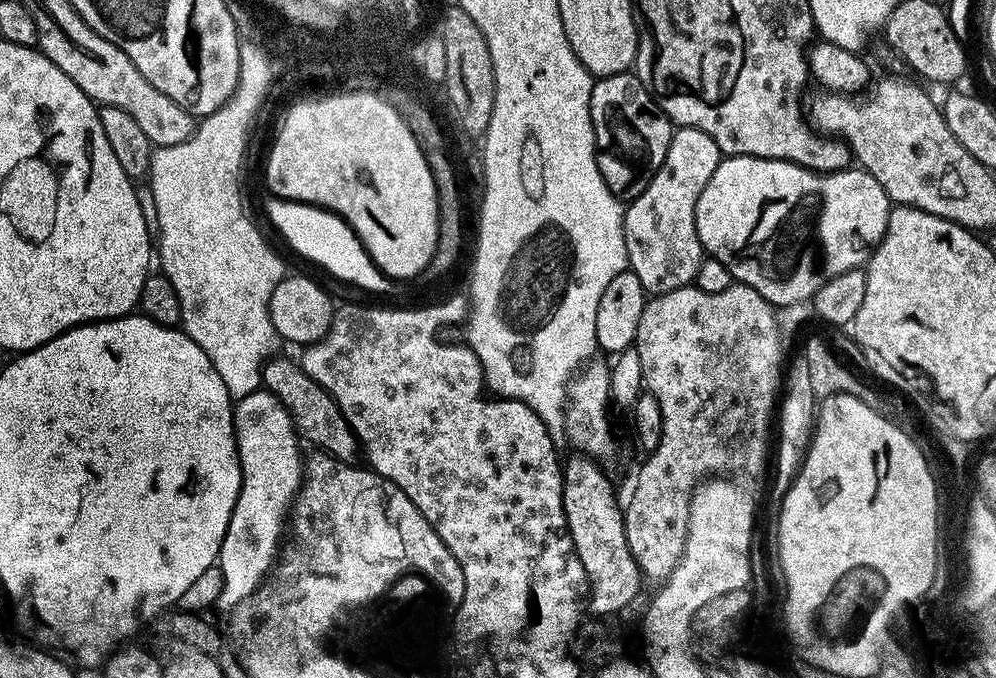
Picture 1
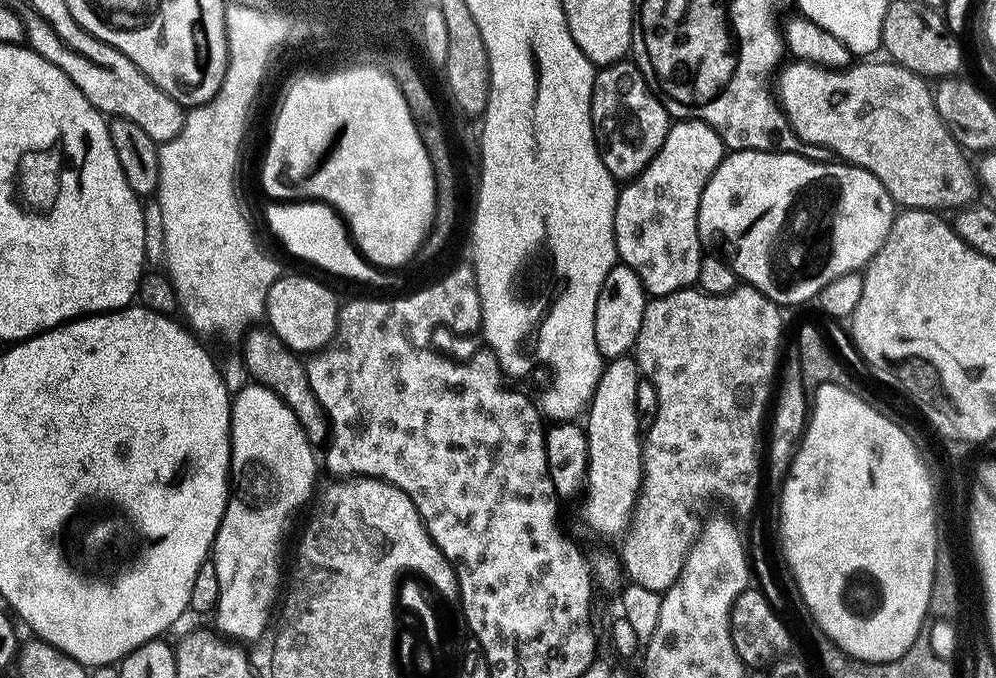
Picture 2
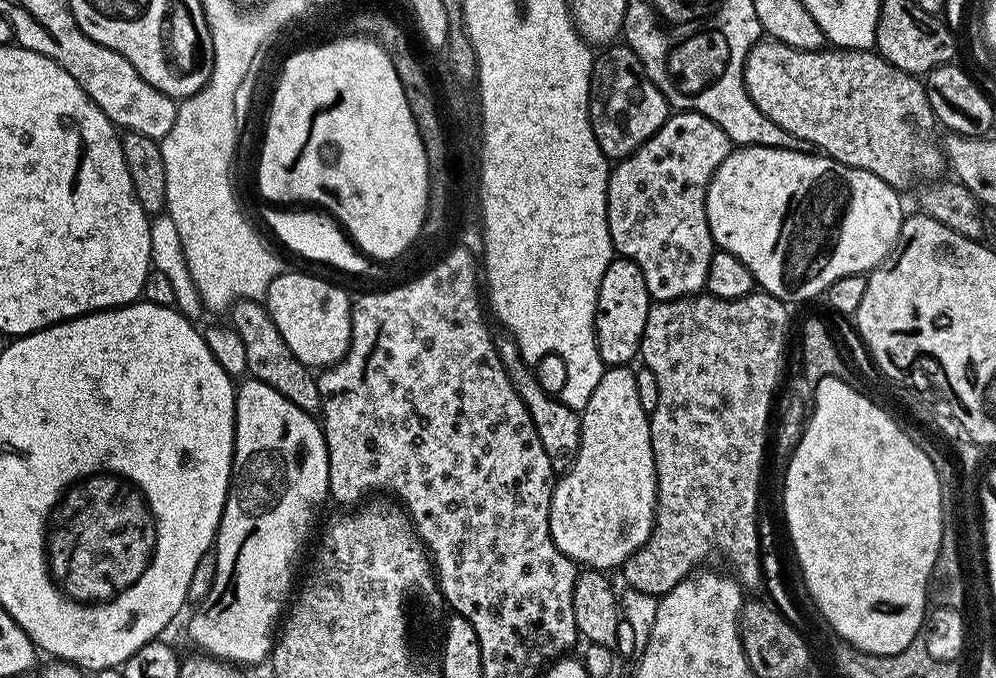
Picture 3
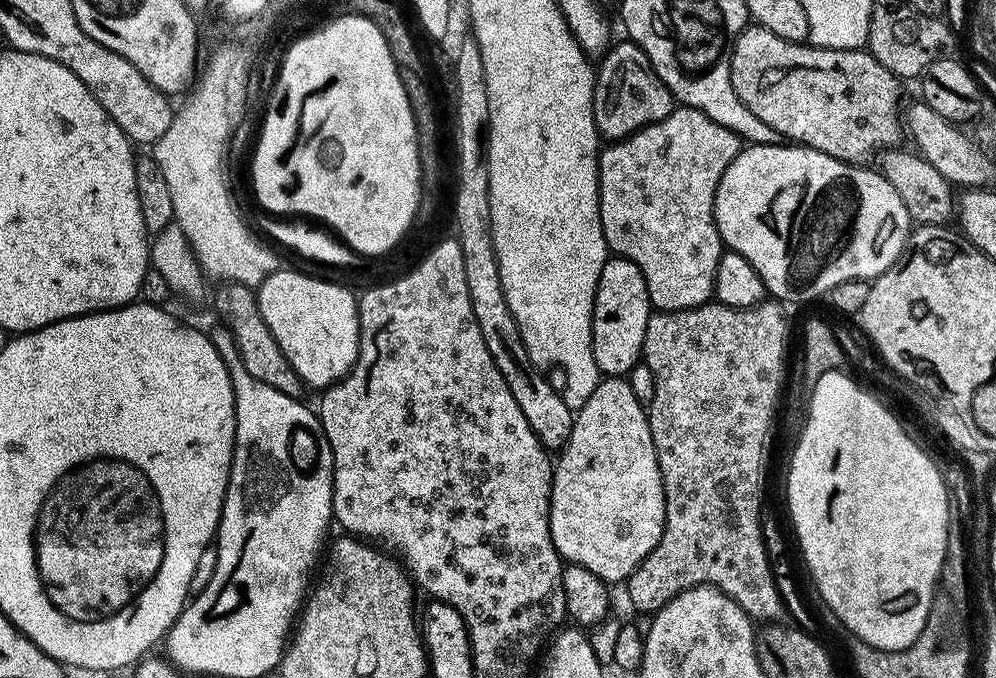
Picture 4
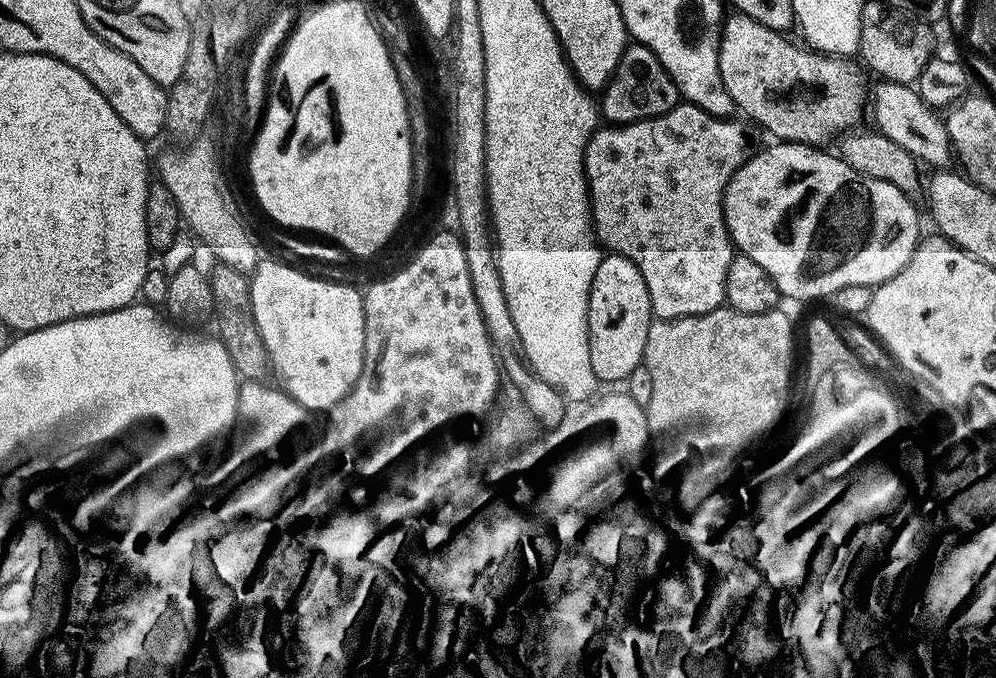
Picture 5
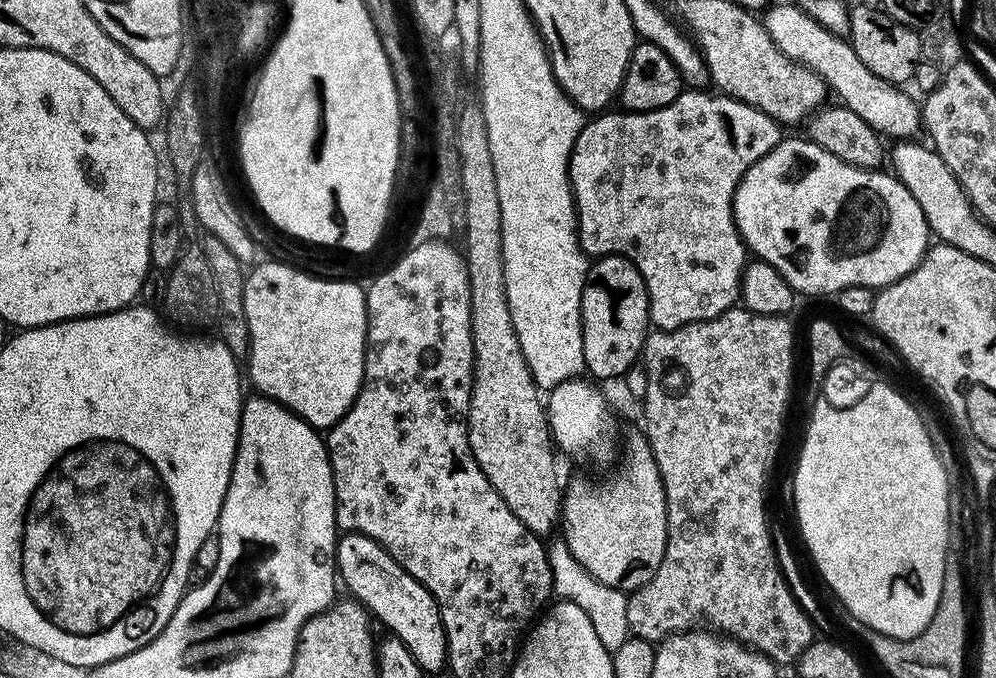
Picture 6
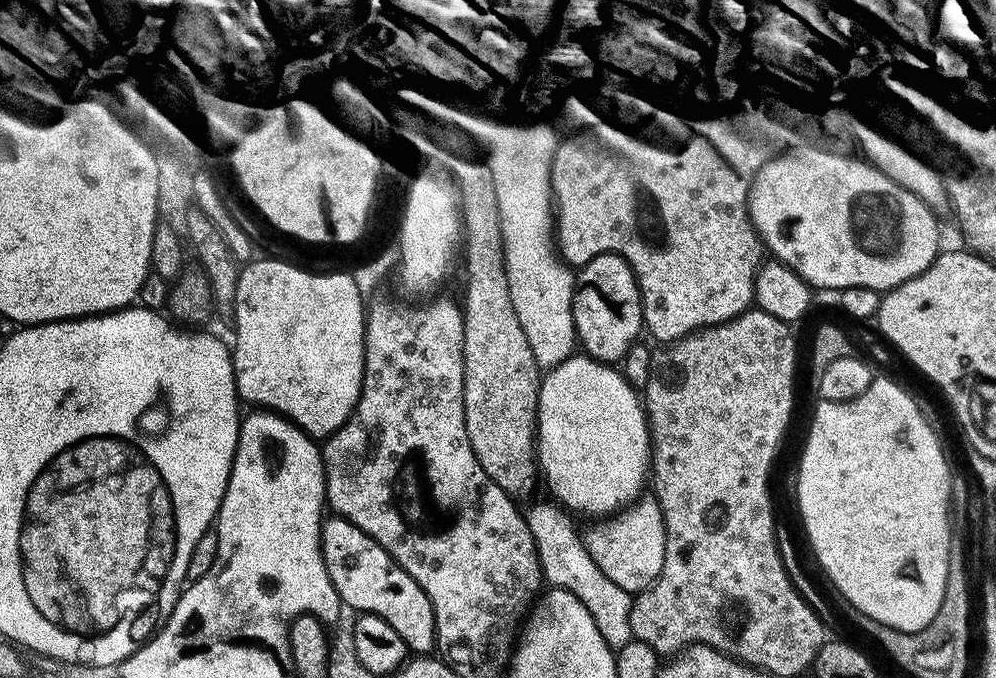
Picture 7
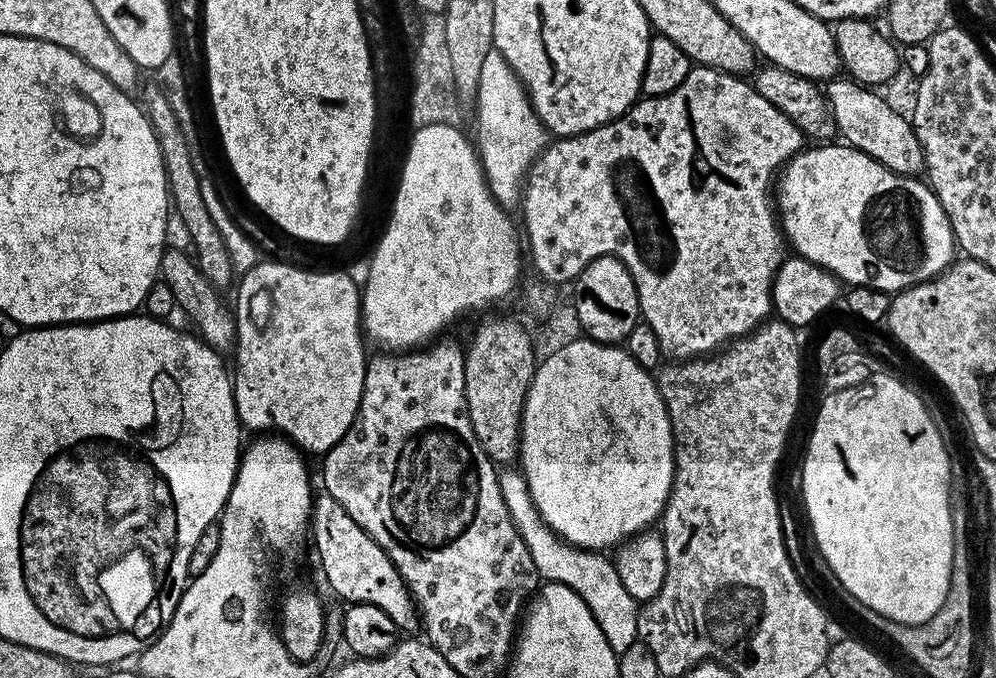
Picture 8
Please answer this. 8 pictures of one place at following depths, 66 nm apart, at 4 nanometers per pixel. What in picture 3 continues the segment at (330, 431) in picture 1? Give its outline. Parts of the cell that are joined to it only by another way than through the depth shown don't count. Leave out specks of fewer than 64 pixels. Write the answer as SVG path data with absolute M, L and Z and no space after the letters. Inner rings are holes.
M242 300L242 346L246 346L246 372L251 379L266 382L270 390L278 390L282 398L294 402L294 406L298 406L303 412L316 414L321 411L322 397L316 385L317 377L313 369L307 368L302 362L298 362L298 358L294 358L290 346L286 346L282 334L278 334L278 326L274 326L271 314L261 301Z

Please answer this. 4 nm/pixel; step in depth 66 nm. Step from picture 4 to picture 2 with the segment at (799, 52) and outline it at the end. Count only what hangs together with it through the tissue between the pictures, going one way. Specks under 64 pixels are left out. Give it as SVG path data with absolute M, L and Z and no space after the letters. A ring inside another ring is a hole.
M798 59L788 63L779 69L775 77L774 92L797 141L817 144L831 155L833 152L836 155L833 157L843 163L874 174L874 178L886 186L893 200L904 210L959 210L977 199L978 181L973 165L968 165L965 149L952 137L952 131L938 114L933 89L925 77L891 62L853 62L847 68L824 68L821 64L808 64Z

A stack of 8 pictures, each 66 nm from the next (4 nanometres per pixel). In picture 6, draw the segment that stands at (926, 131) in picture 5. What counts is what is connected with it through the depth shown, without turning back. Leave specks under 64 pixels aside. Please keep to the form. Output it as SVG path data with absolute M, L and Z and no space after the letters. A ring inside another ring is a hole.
M788 4L769 7L763 17L764 27L774 42L792 60L817 72L821 81L840 95L839 103L854 110L862 122L866 122L881 137L893 136L893 141L912 140L922 132L922 108L904 93L903 87L878 78L866 70L862 58L854 54L851 44L839 35L827 32L818 21L810 18L803 7L791 8Z

